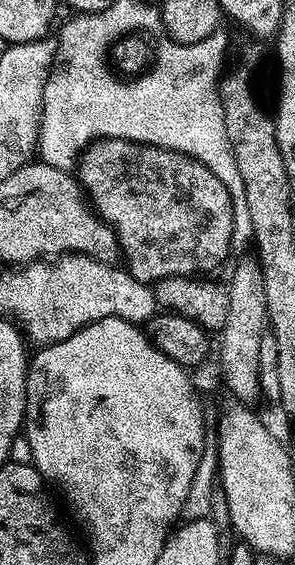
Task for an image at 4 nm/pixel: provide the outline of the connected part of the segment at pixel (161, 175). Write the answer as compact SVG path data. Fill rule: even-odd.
M120 138L96 140L82 153L76 165L76 175L94 211L113 228L124 260L126 256L126 271L141 284L153 285L169 276L194 278L199 274L213 273L210 271L220 267L232 253L232 198L224 182L220 182L206 164L201 164L187 152Z

